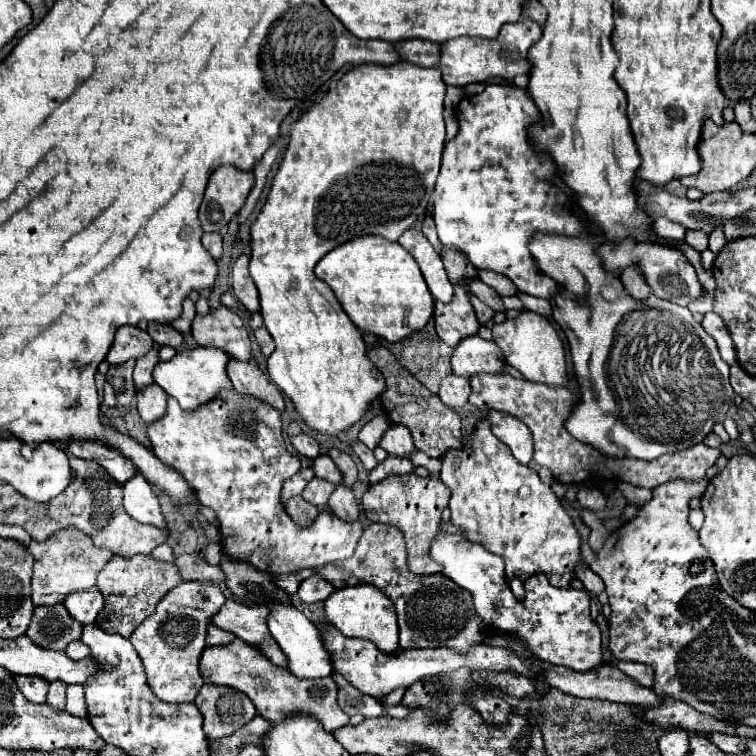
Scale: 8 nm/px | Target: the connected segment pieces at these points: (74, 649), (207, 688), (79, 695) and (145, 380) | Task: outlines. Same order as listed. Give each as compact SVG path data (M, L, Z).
M72 641L68 647L66 647L66 655L70 659L86 659L88 657L88 649L86 645L82 645L82 641Z
M204 685L194 705L200 709L204 717L204 733L212 741L238 731L256 717L254 703L242 691L232 687Z
M70 685L68 687L66 711L70 715L74 715L74 717L86 717L86 701L84 701L84 689L82 689L82 685Z
M150 349L146 355L142 355L138 361L136 361L136 367L134 367L134 383L138 389L142 389L144 385L150 385L154 379L152 379L152 371L158 363L158 349Z

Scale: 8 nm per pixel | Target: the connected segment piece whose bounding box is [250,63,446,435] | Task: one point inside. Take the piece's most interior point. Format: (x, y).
(363, 161)

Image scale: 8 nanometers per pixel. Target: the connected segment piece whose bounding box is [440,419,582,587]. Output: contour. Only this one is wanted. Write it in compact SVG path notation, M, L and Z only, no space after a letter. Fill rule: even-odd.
M478 421L476 423L476 429L468 435L468 437L464 437L462 439L462 447L460 449L448 449L442 457L440 457L440 461L442 461L442 469L440 469L440 479L452 489L452 497L450 497L450 511L452 511L452 523L454 525L460 525L460 527L464 527L464 531L466 531L466 539L470 539L470 541L474 541L474 543L480 543L480 545L484 545L488 551L492 551L492 553L498 553L502 559L504 559L504 563L506 563L506 579L510 581L512 577L520 577L522 581L524 579L528 579L530 575L534 575L534 573L538 573L538 571L542 571L546 577L548 577L548 581L554 585L554 587L570 587L570 581L574 579L574 567L578 565L578 561L582 563L582 557L580 557L580 535L578 535L578 531L576 531L576 527L574 527L574 523L572 523L572 519L570 519L570 515L564 511L564 507L560 505L560 501L558 501L558 497L556 497L556 493L550 489L550 485L546 485L546 483L542 483L540 481L540 477L538 477L538 473L534 471L534 469L530 469L528 465L522 465L522 463L518 463L514 457L512 457L512 453L510 453L510 449L490 431L490 423L488 421Z

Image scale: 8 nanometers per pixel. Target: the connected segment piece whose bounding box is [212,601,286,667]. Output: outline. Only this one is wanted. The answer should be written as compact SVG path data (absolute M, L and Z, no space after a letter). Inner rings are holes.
M226 601L214 617L212 625L234 633L250 645L256 645L274 665L286 667L286 655L268 631L268 613L270 609L266 605Z

